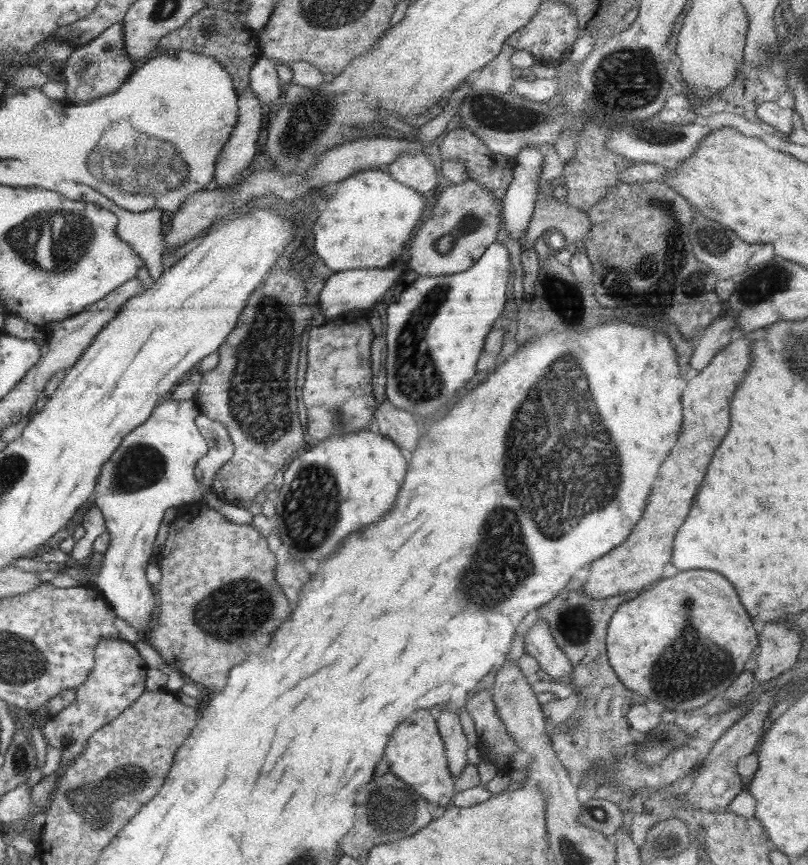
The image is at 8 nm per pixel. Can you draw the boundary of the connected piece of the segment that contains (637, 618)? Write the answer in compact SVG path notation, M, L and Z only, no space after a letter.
M692 569L687 571L679 571L672 578L660 579L649 590L643 590L635 595L629 596L628 599L622 603L610 619L606 648L607 656L609 658L609 664L612 670L616 673L616 676L620 679L622 684L630 689L634 694L642 694L642 697L652 698L652 700L658 700L660 704L664 704L666 708L670 710L686 710L686 706L696 706L698 704L698 712L702 712L702 704L707 704L714 697L718 697L719 694L725 692L736 677L744 671L746 661L752 656L752 651L758 646L758 631L755 625L752 623L750 616L746 612L746 609L740 604L740 599L736 596L736 590L732 583L713 570L704 569Z

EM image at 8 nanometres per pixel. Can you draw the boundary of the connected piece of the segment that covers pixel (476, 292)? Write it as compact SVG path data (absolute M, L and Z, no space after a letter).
M494 241L491 245L486 247L484 254L481 254L481 257L478 261L468 270L461 271L457 274L452 275L443 275L443 276L421 276L415 275L415 273L411 270L407 270L406 274L402 276L402 280L398 282L404 282L402 284L402 288L398 286L396 290L400 292L398 294L398 300L390 300L390 304L388 304L388 314L386 314L386 328L388 332L386 334L386 344L388 344L388 356L386 356L386 392L388 394L387 400L393 405L398 406L398 408L404 408L404 410L408 410L408 412L412 412L412 414L420 414L420 416L432 416L436 410L440 410L442 406L446 406L454 396L456 396L456 392L460 390L460 388L464 388L466 384L468 384L468 380L474 376L474 372L479 374L476 370L476 362L478 361L478 354L482 352L482 346L484 346L484 338L488 336L488 332L492 331L494 328L494 324L499 320L503 309L504 304L506 303L507 296L506 290L508 288L508 277L512 273L512 266L509 262L510 260L510 252L506 245Z

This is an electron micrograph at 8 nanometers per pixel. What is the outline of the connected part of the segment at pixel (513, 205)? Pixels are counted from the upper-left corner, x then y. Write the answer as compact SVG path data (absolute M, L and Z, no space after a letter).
M526 146L520 150L513 167L513 182L510 183L503 198L502 213L505 227L511 238L518 240L532 217L543 170L544 152L542 148Z

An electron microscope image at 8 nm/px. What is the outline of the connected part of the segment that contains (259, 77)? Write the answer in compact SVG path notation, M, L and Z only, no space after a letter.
M261 56L250 70L249 88L252 88L261 104L274 102L276 98L280 98L283 86L279 82L276 64L276 61Z

